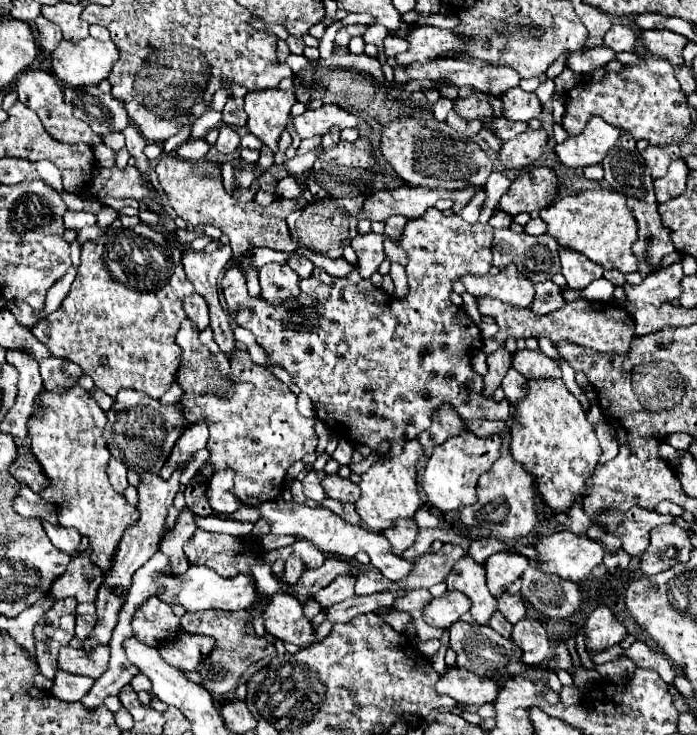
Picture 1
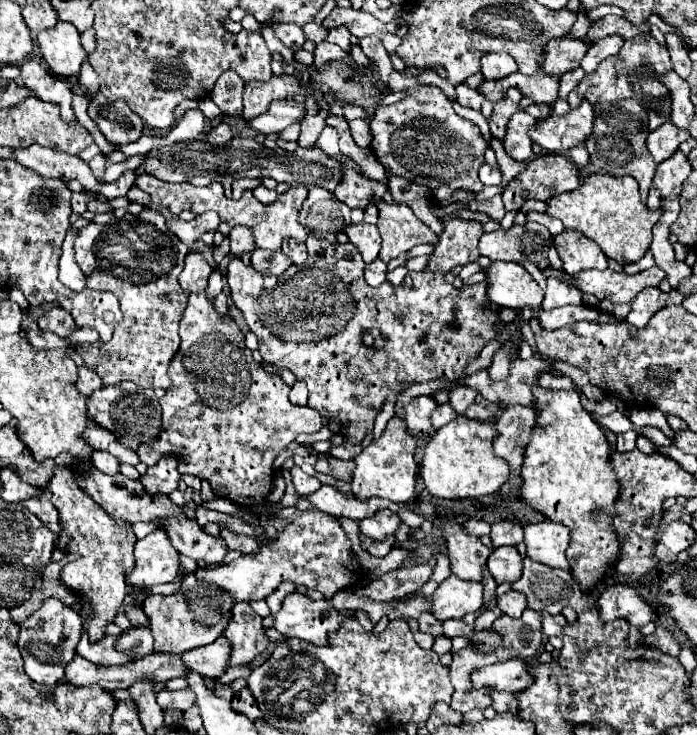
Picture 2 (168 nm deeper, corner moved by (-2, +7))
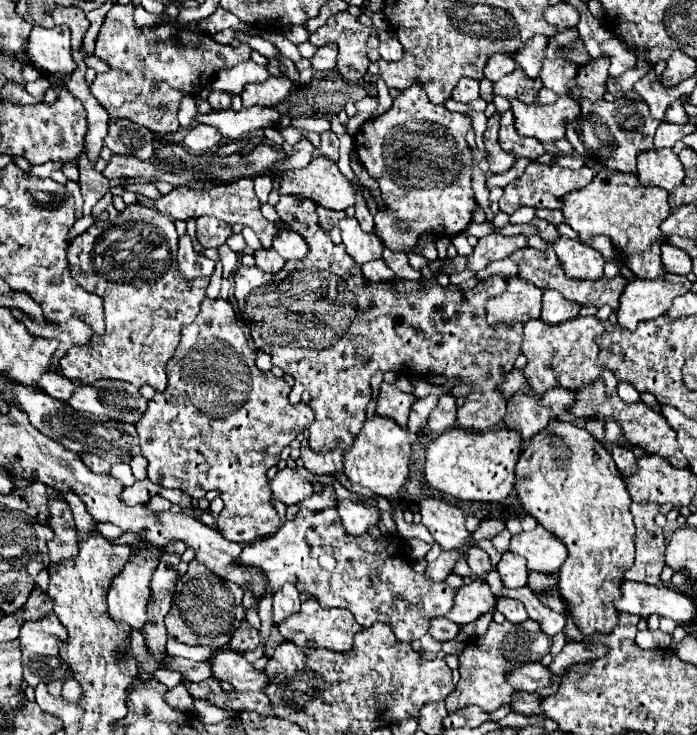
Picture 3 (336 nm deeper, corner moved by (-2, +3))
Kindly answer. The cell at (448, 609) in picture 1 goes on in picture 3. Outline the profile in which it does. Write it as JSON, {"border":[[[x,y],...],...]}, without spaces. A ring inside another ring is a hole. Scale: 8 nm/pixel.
{"border":[[[469,582],[457,590],[455,604],[447,614],[449,620],[455,624],[469,624],[477,620],[481,614],[493,610],[497,604],[497,596],[489,590],[485,582]]]}

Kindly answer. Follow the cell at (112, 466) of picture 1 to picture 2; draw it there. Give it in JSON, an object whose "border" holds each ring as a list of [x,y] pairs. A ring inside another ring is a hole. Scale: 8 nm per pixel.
{"border":[[[95,450],[91,458],[92,464],[101,472],[108,475],[115,475],[119,473],[119,460],[109,454],[109,452],[101,452],[101,450]]]}

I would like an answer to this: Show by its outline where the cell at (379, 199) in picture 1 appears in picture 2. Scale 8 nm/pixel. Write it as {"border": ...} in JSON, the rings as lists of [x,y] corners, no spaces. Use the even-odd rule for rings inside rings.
{"border":[[[347,166],[343,182],[335,190],[335,198],[345,202],[349,208],[367,208],[371,198],[381,202],[385,192],[387,192],[387,184],[371,180]]]}

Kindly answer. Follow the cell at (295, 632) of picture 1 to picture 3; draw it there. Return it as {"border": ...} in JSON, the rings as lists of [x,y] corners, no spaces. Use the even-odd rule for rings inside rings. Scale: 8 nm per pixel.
{"border":[[[309,598],[307,602],[301,604],[301,610],[293,616],[289,616],[281,626],[279,632],[285,640],[295,642],[297,646],[305,646],[305,644],[317,644],[319,648],[327,648],[333,652],[347,652],[349,648],[353,648],[353,636],[357,632],[361,632],[363,626],[359,626],[353,618],[353,614],[349,614],[349,610],[341,610],[341,608],[331,608],[325,610],[317,604],[317,600]]]}

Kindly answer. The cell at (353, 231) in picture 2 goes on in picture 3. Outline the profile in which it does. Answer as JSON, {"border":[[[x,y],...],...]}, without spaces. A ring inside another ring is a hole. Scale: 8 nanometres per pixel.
{"border":[[[343,218],[339,222],[345,250],[357,264],[379,260],[383,254],[383,242],[373,232],[363,232],[357,218]]]}

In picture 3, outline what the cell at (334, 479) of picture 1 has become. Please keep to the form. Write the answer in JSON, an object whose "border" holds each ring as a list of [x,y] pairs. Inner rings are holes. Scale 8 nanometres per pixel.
{"border":[[[307,446],[307,448],[301,448],[301,460],[305,462],[305,468],[317,476],[343,470],[343,450],[341,448],[333,448],[329,452],[315,452]]]}

